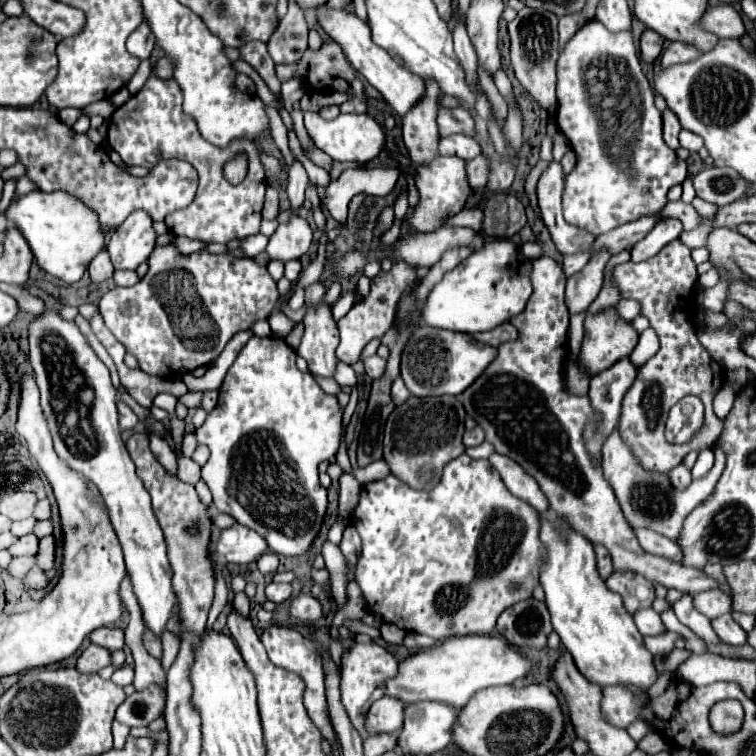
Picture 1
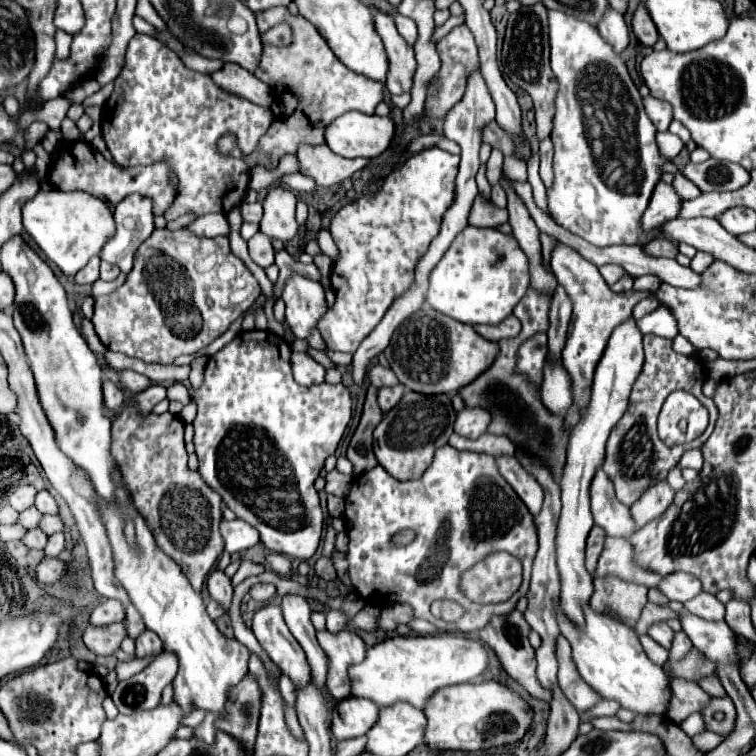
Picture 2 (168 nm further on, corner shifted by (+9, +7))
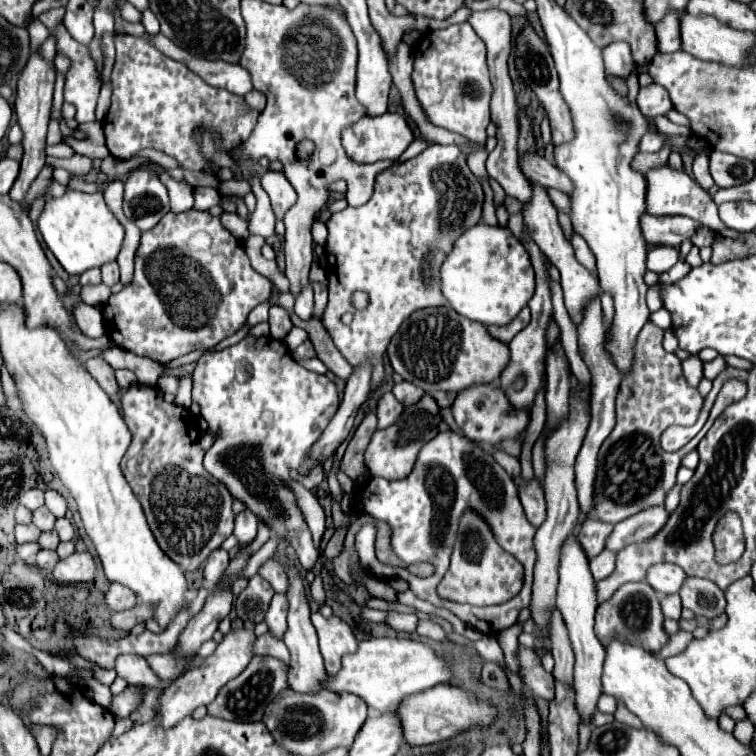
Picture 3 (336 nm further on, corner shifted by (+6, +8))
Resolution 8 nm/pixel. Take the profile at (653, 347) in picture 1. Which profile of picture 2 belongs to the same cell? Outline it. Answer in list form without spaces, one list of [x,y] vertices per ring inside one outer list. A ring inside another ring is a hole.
[[[659,305],[653,313],[639,319],[637,327],[643,335],[653,333],[653,335],[659,335],[659,337],[669,337],[669,339],[673,339],[679,333],[677,321],[675,321],[675,317],[673,317],[673,313],[669,311],[667,305]]]

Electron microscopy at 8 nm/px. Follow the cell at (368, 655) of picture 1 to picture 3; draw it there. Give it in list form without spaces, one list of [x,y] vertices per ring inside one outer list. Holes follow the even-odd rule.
[[[312,614],[312,624],[318,632],[320,640],[320,652],[326,664],[328,674],[336,674],[340,670],[340,660],[348,652],[356,652],[358,642],[350,630],[350,626],[340,620],[338,616],[324,618],[322,614]]]

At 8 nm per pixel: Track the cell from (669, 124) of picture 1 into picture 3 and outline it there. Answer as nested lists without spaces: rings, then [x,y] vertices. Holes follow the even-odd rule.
[[[650,84],[650,86],[640,88],[636,102],[638,102],[640,112],[650,118],[664,116],[672,108],[672,100],[668,96],[668,90],[658,84]]]

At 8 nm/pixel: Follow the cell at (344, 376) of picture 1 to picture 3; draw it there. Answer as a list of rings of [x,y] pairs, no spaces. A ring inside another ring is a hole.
[[[306,284],[298,296],[296,296],[296,304],[294,304],[294,312],[302,318],[308,320],[312,316],[312,286]]]

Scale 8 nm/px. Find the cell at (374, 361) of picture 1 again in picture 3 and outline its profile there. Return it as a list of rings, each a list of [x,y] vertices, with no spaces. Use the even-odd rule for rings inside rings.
[[[400,382],[400,384],[394,386],[392,394],[394,394],[396,400],[400,400],[404,406],[412,406],[412,404],[416,404],[416,402],[424,396],[424,390],[418,388],[418,386],[414,386],[414,384],[410,384],[410,382]]]

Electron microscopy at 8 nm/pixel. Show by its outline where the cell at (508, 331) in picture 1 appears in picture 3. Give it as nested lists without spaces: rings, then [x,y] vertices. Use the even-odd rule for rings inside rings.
[[[524,308],[510,324],[506,324],[506,326],[488,326],[488,332],[490,332],[496,340],[502,340],[502,342],[508,344],[524,326],[528,326],[528,322],[530,322],[530,310]]]

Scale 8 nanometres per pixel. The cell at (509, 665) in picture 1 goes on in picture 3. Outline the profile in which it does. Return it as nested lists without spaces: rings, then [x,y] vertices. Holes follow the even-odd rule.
[[[370,638],[358,644],[354,654],[342,658],[340,674],[328,676],[324,688],[330,692],[352,692],[360,696],[368,708],[376,712],[396,712],[404,696],[428,690],[450,680],[448,664],[434,654],[434,650],[418,640],[408,638]]]

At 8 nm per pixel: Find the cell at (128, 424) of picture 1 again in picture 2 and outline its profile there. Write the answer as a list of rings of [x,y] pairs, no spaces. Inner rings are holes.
[[[103,381],[103,399],[105,399],[107,409],[111,409],[111,411],[119,411],[125,401],[121,389],[117,385],[113,385],[111,381]]]

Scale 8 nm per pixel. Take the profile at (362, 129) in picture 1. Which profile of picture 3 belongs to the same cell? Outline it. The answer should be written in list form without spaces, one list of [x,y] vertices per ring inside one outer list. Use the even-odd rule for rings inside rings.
[[[390,112],[374,118],[364,116],[354,126],[346,128],[342,134],[342,146],[346,154],[356,162],[378,162],[378,160],[396,162],[402,156],[402,152],[412,144],[412,140],[414,140],[414,132],[410,130],[406,118]]]

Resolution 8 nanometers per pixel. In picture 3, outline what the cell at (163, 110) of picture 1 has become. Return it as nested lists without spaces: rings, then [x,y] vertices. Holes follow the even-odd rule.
[[[118,34],[114,38],[114,44],[116,44],[116,64],[112,70],[112,106],[106,118],[102,120],[104,134],[106,134],[106,146],[114,158],[128,160],[142,148],[156,148],[176,158],[188,170],[202,170],[208,164],[208,160],[202,158],[200,144],[196,144],[192,138],[192,130],[196,126],[210,126],[212,130],[218,130],[222,134],[224,148],[234,148],[242,144],[244,140],[248,140],[260,112],[250,110],[242,96],[236,96],[222,88],[214,88],[206,84],[200,76],[188,70],[186,64],[164,56],[160,50],[156,50],[150,42],[142,38]]]

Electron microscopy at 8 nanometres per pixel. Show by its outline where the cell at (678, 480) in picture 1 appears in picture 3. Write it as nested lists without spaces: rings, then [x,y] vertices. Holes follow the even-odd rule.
[[[654,506],[640,514],[634,514],[614,526],[612,534],[608,536],[606,550],[620,552],[628,544],[642,544],[644,540],[656,536],[656,532],[664,528],[666,520],[668,520],[668,512],[664,510],[664,506]]]

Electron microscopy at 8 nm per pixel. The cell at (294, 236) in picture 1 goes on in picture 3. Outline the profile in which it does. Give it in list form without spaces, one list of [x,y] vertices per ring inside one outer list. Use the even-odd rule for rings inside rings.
[[[268,170],[262,176],[262,188],[268,192],[268,196],[272,200],[272,210],[276,214],[276,218],[284,218],[286,210],[296,202],[296,190],[286,180],[284,172]]]

